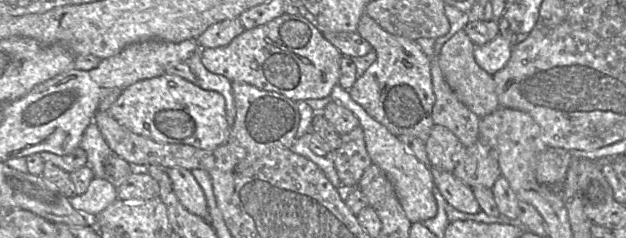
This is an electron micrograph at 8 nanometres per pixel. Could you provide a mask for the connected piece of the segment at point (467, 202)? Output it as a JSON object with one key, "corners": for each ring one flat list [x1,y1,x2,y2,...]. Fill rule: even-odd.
{"corners":[[430,166,434,186,439,190,447,203,457,210,476,214,481,211,472,188,457,179,453,172]]}

